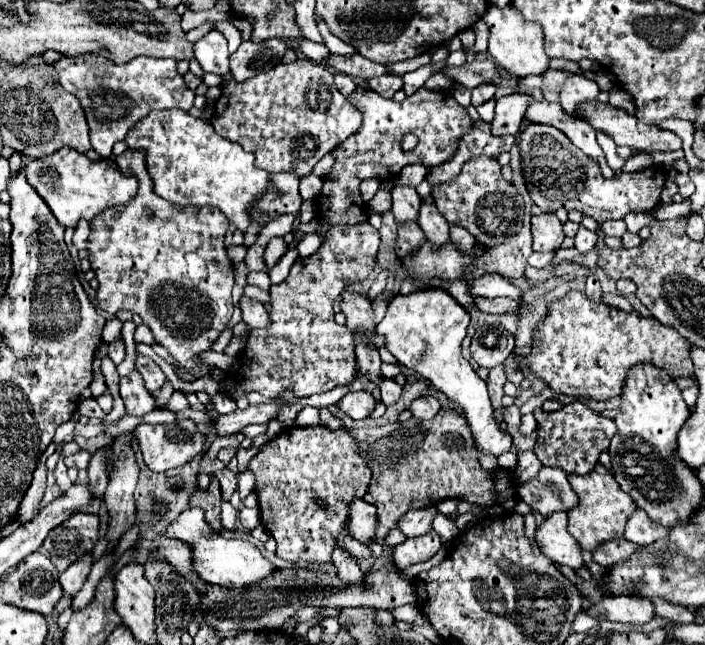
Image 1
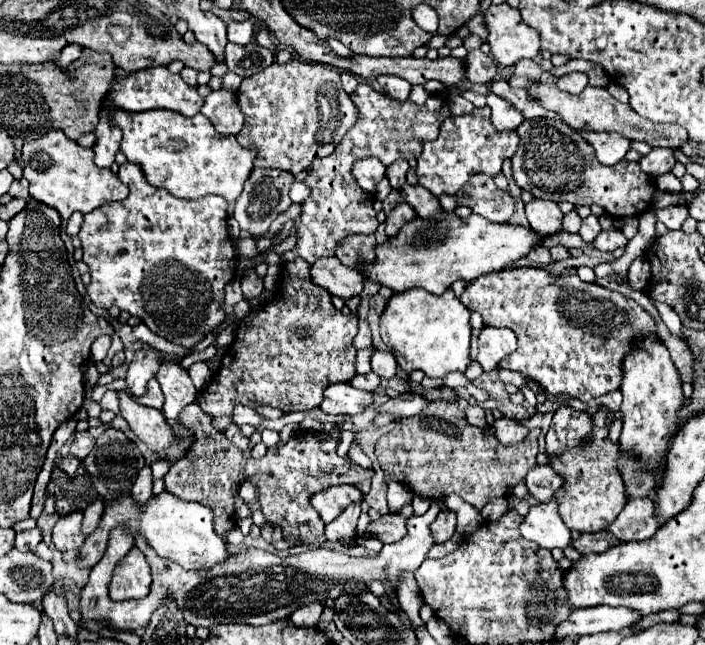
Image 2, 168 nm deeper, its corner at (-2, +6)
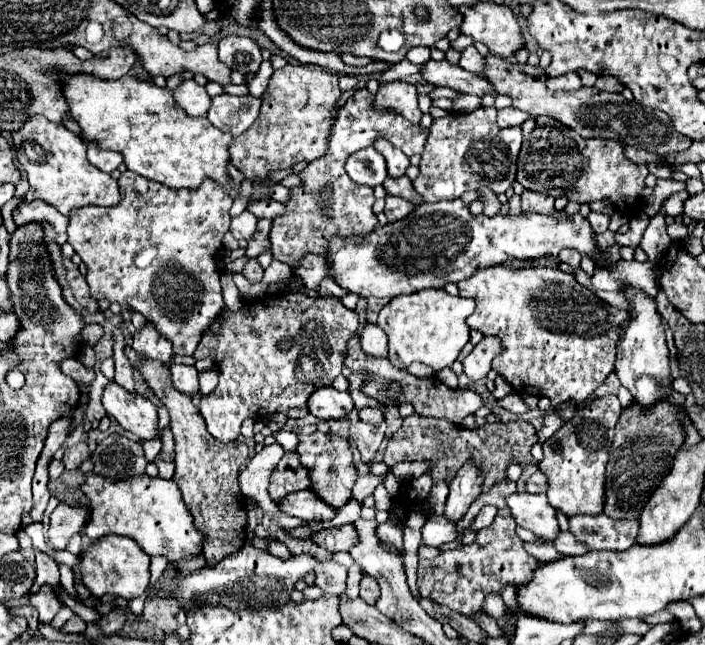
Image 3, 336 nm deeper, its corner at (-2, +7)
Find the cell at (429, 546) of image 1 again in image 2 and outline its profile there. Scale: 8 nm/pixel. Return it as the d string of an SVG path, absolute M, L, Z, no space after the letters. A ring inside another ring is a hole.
M452 510L440 512L438 518L436 518L434 524L432 524L434 540L436 540L438 544L442 544L442 542L446 542L448 538L452 538L454 530L456 530L456 512L452 512Z

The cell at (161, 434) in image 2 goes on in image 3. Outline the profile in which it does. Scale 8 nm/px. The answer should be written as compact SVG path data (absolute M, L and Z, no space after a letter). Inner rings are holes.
M110 381L104 389L102 405L110 417L138 439L146 441L158 437L158 413L150 399L138 393L128 393L124 387Z

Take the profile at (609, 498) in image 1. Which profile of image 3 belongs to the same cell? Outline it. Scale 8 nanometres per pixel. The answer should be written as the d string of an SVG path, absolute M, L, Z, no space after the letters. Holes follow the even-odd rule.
M606 395L602 399L588 401L542 445L544 459L538 467L548 477L548 503L554 509L560 509L566 517L602 513L602 497L606 493L608 449L612 445L614 427L620 413L618 403L612 403L612 399L612 395Z

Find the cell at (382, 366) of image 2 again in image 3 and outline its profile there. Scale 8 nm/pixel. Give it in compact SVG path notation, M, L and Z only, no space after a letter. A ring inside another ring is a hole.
M368 323L366 329L360 333L360 343L362 343L362 351L366 351L366 355L386 357L388 339L386 339L386 333L378 325Z

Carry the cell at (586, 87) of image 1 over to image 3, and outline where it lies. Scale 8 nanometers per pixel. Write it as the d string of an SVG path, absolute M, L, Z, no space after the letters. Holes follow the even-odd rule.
M566 73L566 75L560 75L560 77L550 77L546 81L546 85L552 91L576 91L576 89L582 87L582 81L580 81L578 73Z

